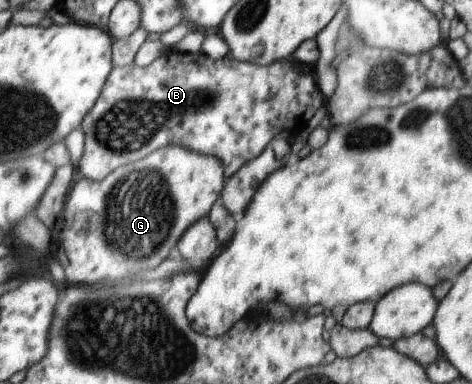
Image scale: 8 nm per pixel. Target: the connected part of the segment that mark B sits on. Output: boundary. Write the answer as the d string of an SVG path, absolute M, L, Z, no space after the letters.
M167 52L147 67L134 62L131 66L113 68L97 108L85 116L83 130L87 134L87 148L83 160L77 164L78 176L94 181L105 180L113 168L143 160L167 144L179 144L205 156L219 158L228 179L261 156L283 130L295 134L317 114L319 108L326 109L325 96L315 78L297 67L297 62L287 60L271 66L257 66L236 60L230 53L213 60L207 54Z

